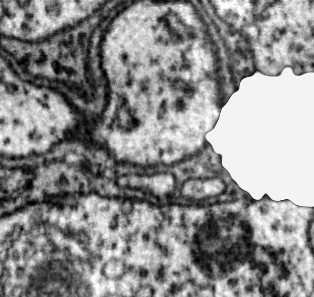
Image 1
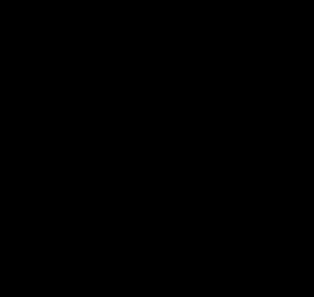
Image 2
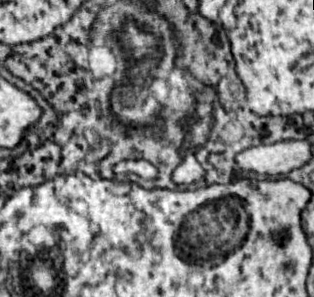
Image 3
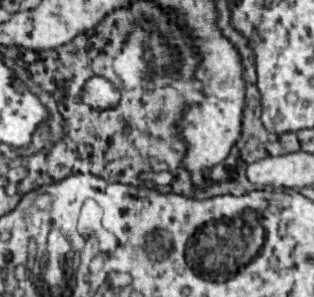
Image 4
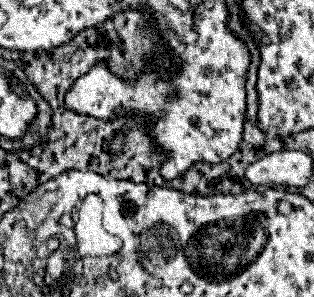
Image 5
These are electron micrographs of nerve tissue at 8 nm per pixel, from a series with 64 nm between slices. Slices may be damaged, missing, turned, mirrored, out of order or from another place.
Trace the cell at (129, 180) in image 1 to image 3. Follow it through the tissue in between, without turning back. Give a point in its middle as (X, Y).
(146, 171)

